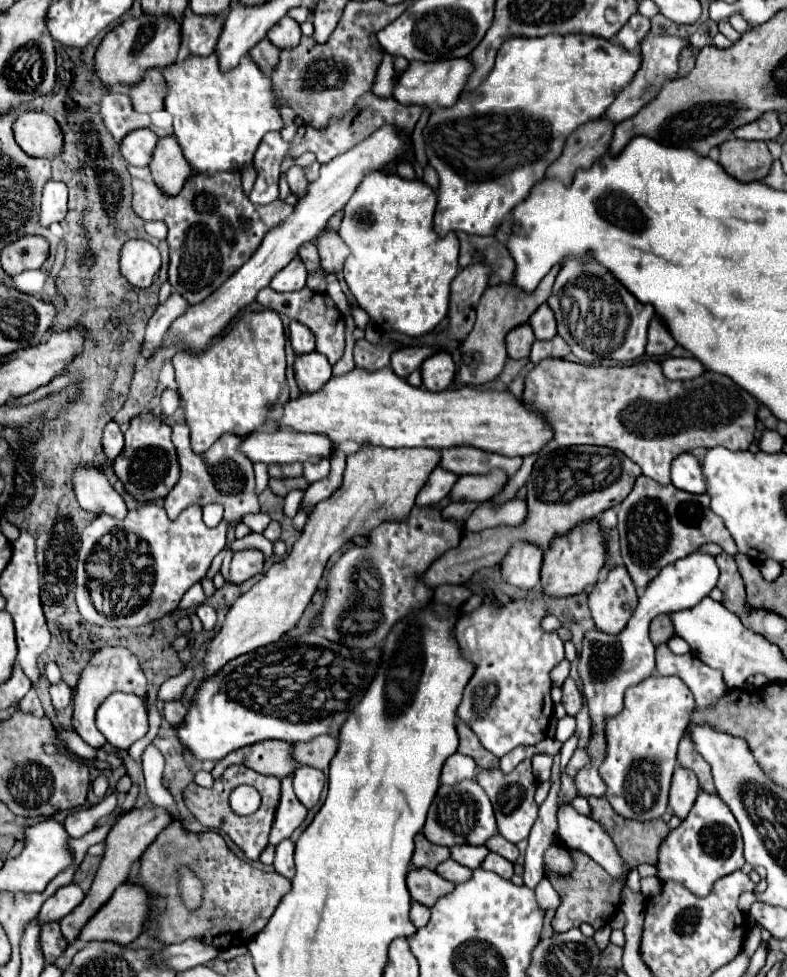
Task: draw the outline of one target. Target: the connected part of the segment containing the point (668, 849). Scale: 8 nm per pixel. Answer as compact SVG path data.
M699 792L693 810L681 822L679 828L671 830L659 848L659 878L663 882L677 880L697 896L707 896L715 880L739 870L745 864L743 838L735 816L715 794Z

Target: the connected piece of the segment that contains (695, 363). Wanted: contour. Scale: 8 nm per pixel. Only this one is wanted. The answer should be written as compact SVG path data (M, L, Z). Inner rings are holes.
M667 358L661 362L661 368L669 380L691 380L705 372L697 358Z

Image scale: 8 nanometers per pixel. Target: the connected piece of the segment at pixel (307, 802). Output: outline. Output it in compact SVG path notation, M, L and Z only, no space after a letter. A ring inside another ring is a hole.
M299 766L295 770L293 788L295 788L295 794L301 800L301 804L305 808L313 808L319 802L326 782L327 775L323 774L321 770L311 768L311 766Z

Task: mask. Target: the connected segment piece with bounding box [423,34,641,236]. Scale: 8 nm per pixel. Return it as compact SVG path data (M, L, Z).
M547 34L545 38L509 38L505 40L505 44L501 46L501 50L497 52L497 62L495 68L491 70L491 74L487 76L487 80L481 82L476 90L472 92L473 98L471 102L471 94L464 92L457 100L455 106L451 108L435 108L429 116L427 126L423 128L423 136L425 136L425 152L427 152L427 160L429 164L437 170L439 180L441 180L441 188L439 188L439 204L437 204L437 212L435 212L435 232L439 236L445 236L447 232L455 232L455 230L463 230L467 234L477 234L477 236L493 236L497 232L497 228L503 224L503 220L511 214L513 206L523 202L527 198L527 194L531 192L531 188L543 180L545 170L561 156L563 146L567 136L577 130L581 124L585 124L585 120L595 120L599 116L605 114L605 110L611 106L611 102L615 100L617 94L617 86L619 84L629 84L635 76L635 72L641 66L641 52L639 50L625 50L621 44L617 44L615 40L605 40L599 36L585 36L585 34Z

